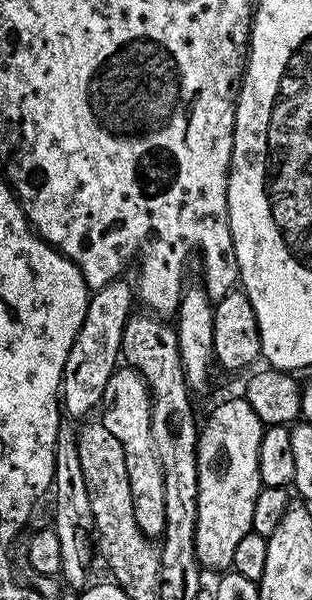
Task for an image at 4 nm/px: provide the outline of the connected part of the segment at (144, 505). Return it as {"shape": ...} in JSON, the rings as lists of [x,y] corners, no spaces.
{"shape":[[[129,366],[119,367],[112,374],[101,405],[100,422],[124,446],[128,466],[128,486],[132,486],[132,506],[140,531],[147,538],[161,537],[164,530],[164,470],[152,442],[150,387],[142,375]]]}

